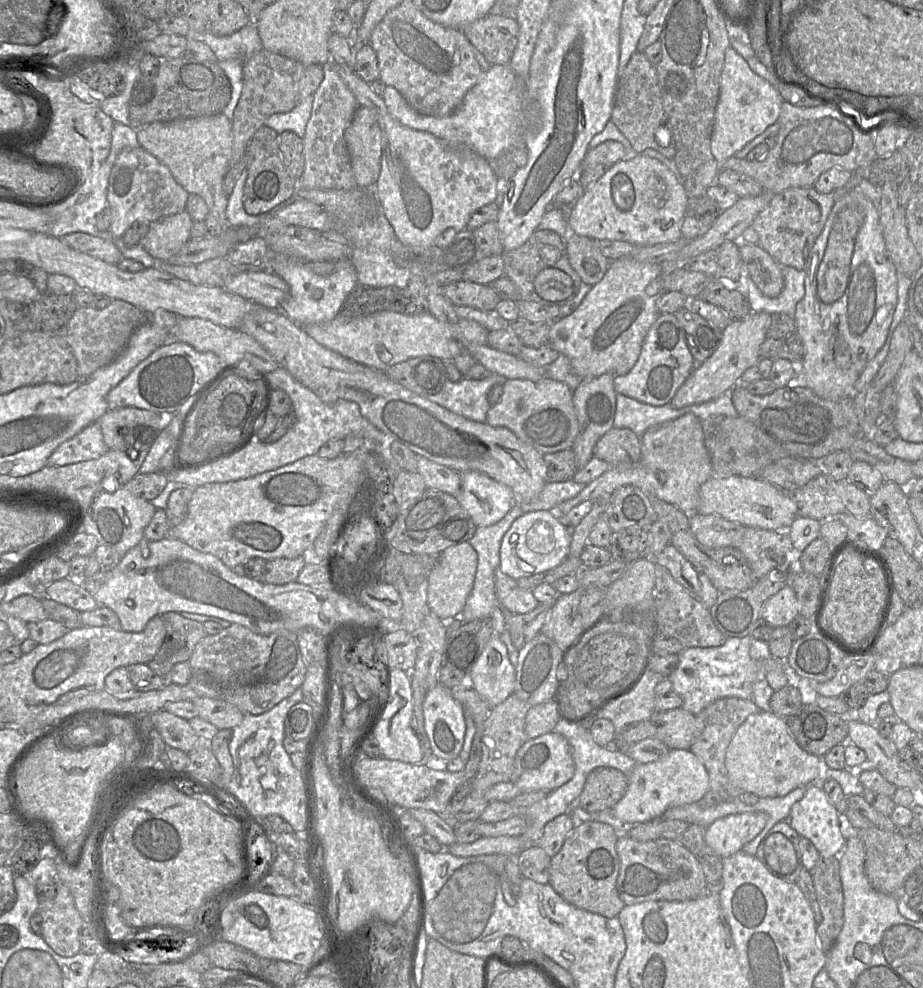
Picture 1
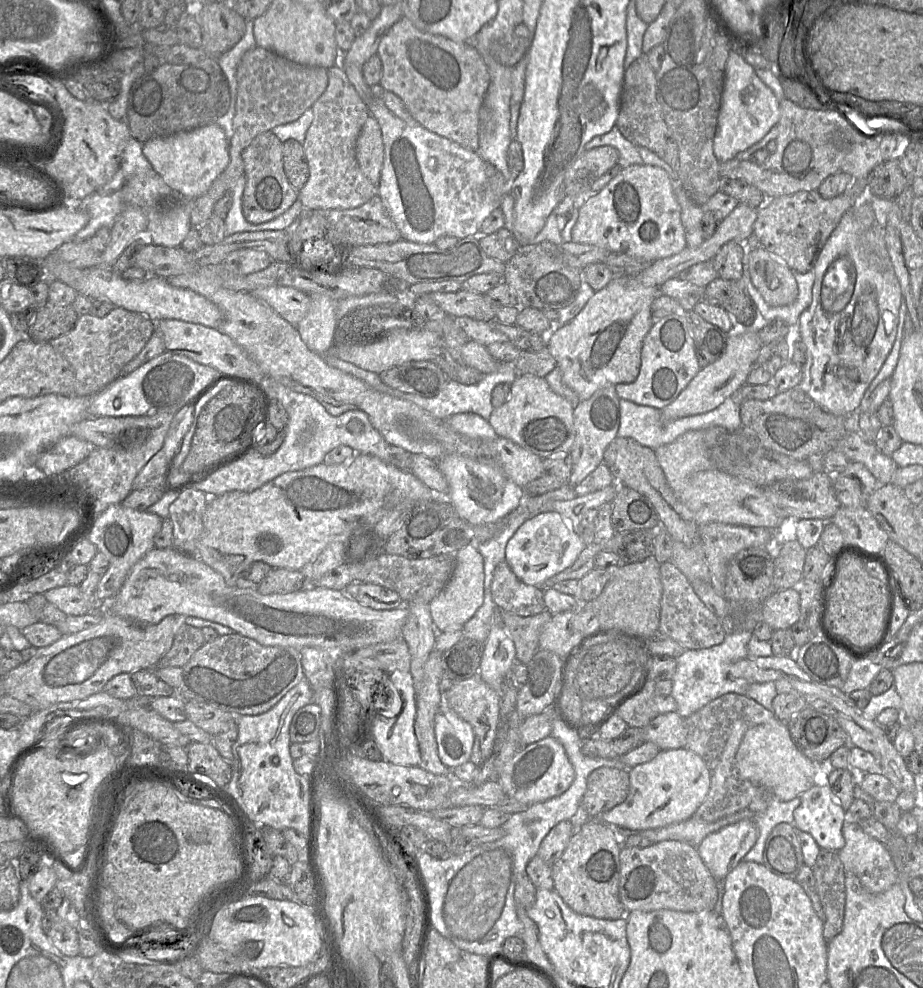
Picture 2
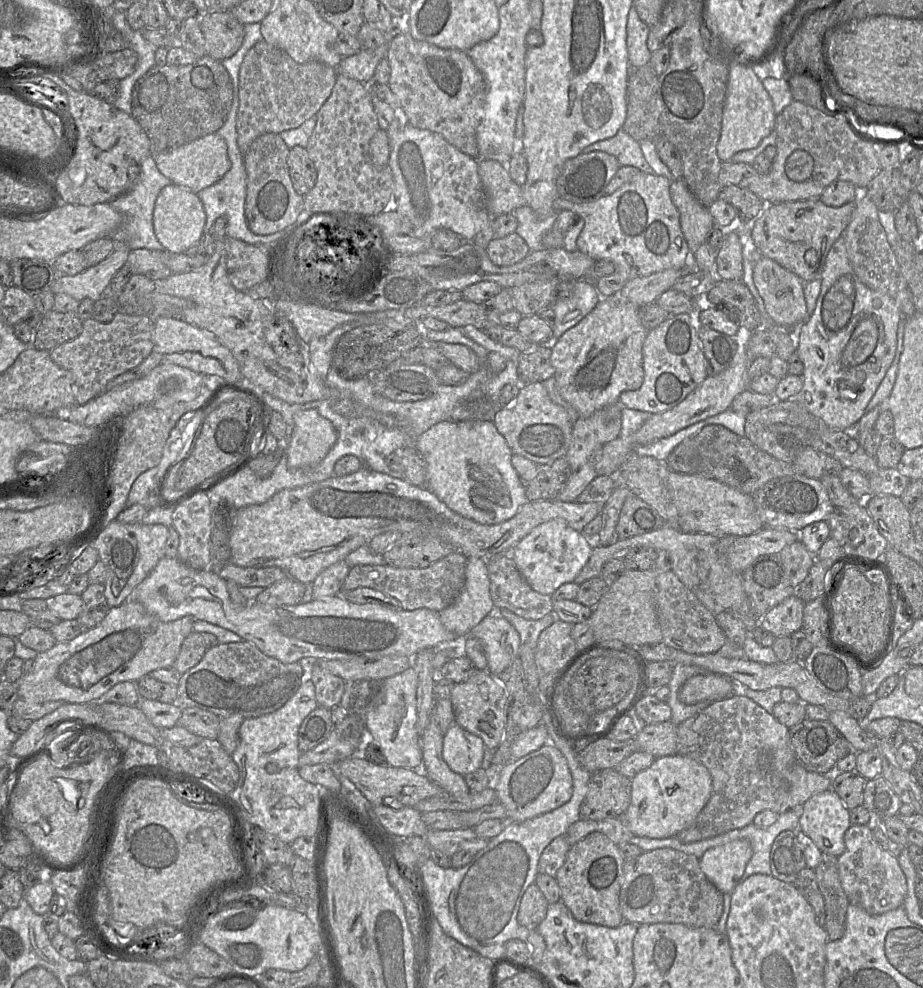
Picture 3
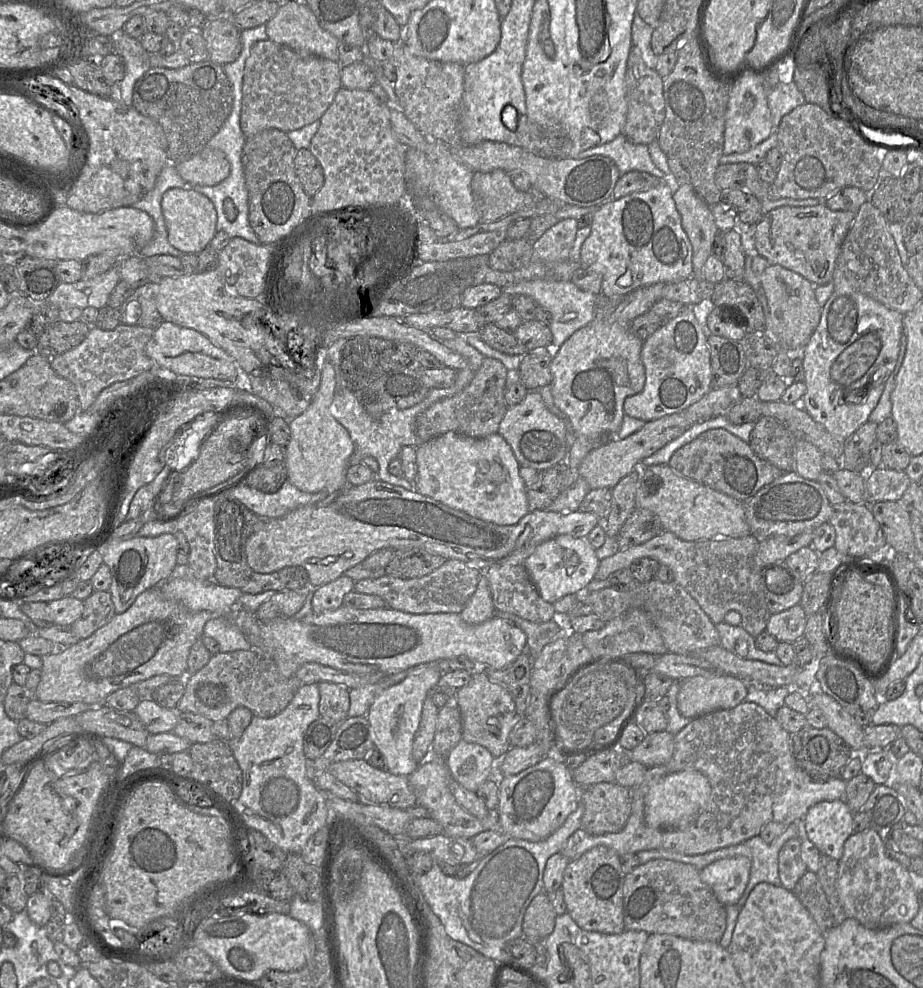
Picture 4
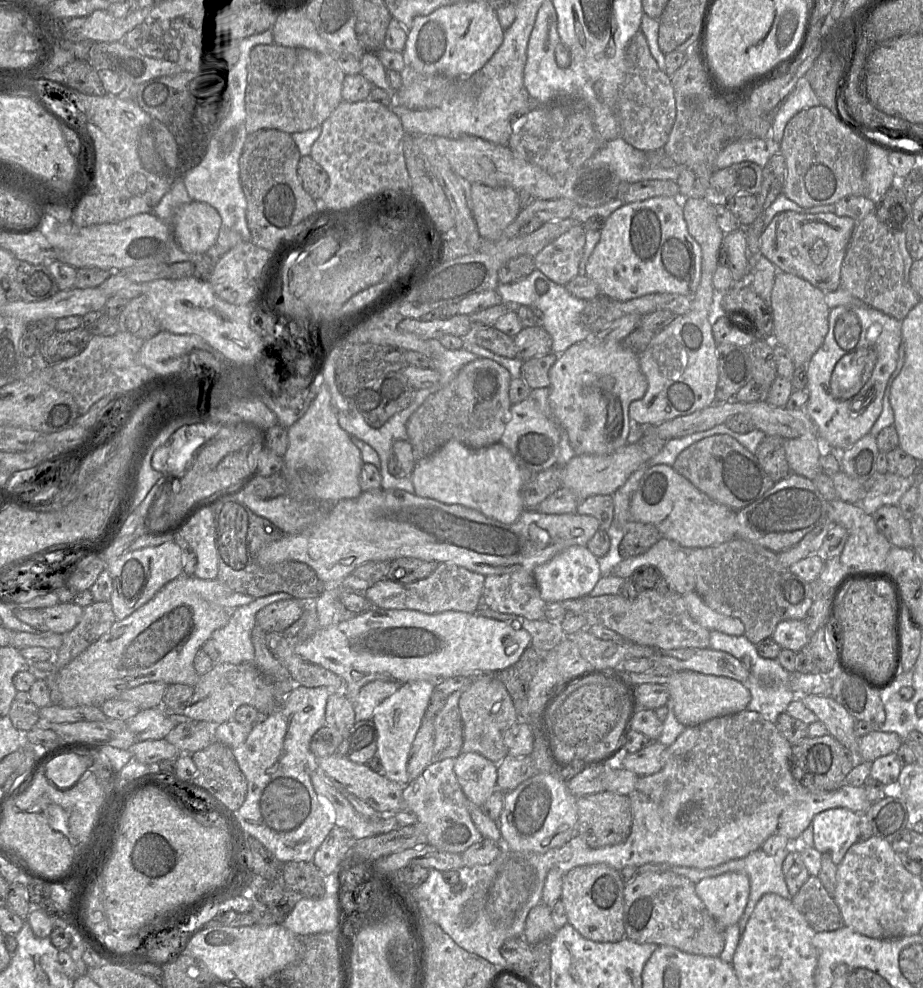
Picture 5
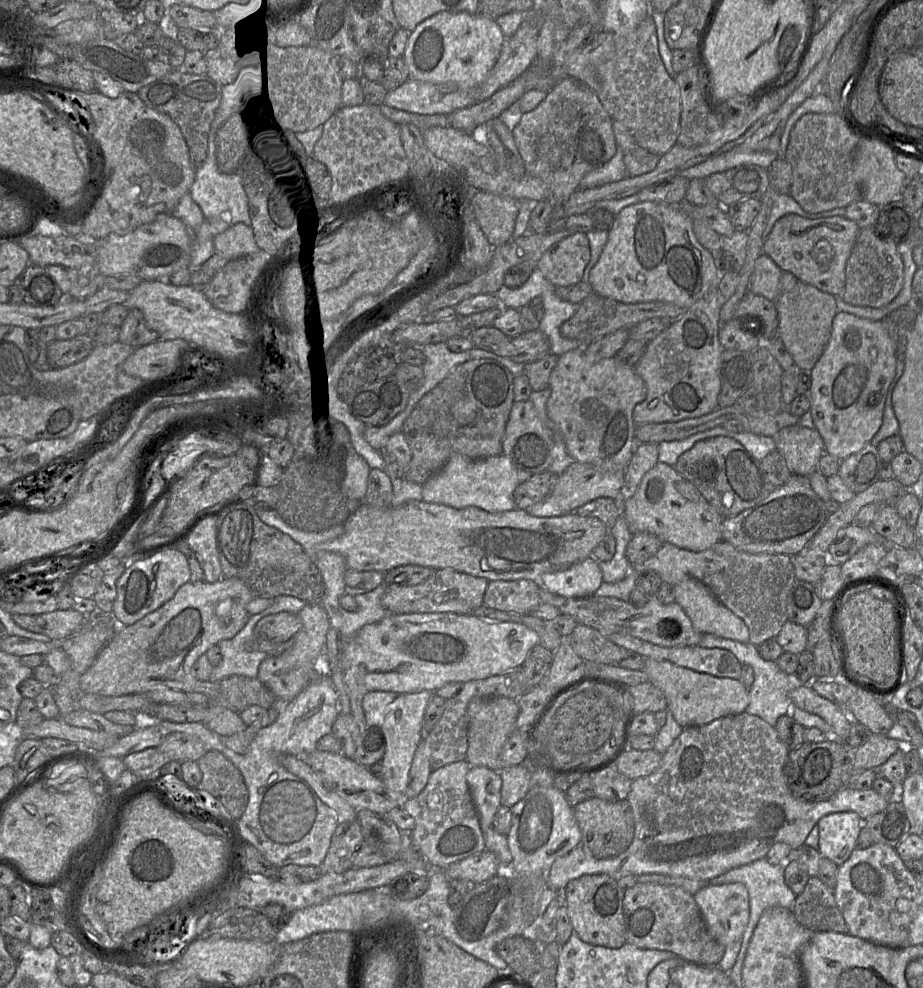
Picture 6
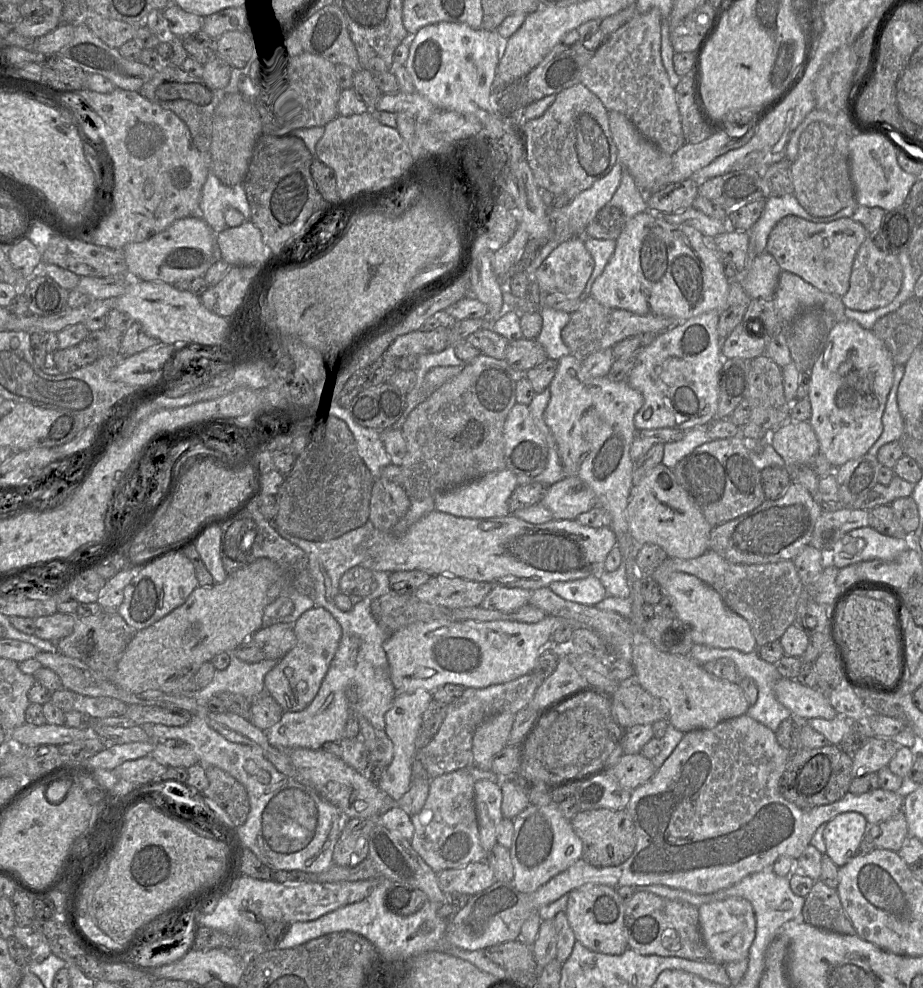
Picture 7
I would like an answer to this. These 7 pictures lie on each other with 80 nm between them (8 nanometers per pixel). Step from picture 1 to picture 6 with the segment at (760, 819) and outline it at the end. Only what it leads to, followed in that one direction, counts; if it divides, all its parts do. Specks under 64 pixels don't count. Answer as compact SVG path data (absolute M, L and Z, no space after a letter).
M708 883L695 895L695 901L712 937L727 946L741 941L749 921L749 894L742 883Z

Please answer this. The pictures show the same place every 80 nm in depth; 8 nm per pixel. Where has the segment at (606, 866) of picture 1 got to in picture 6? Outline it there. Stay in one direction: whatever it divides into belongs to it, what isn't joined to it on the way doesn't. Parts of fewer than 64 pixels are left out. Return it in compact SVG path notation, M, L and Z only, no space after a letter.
M605 874L583 875L569 881L564 892L573 931L583 942L611 949L620 948L626 943L624 891L615 879Z

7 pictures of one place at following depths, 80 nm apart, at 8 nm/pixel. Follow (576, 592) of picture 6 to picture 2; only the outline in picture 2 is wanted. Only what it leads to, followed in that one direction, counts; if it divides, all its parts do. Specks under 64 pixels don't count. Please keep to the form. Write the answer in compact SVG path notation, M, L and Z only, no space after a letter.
M545 512L526 520L517 529L507 542L505 561L522 582L531 586L543 587L546 580L570 567L585 547L586 543L580 534L575 532L559 513Z

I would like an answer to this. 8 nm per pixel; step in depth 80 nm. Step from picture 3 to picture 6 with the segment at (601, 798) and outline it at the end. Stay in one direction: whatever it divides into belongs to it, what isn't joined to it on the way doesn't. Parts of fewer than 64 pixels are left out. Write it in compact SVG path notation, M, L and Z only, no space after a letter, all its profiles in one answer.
M591 797L574 807L574 816L578 823L584 848L597 859L616 857L631 845L635 824L628 800L606 801Z

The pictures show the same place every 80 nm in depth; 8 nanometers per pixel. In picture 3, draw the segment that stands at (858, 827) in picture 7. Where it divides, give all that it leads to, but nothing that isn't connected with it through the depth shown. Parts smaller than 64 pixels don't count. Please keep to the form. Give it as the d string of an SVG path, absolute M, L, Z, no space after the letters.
M832 789L809 798L799 818L801 831L822 853L836 857L845 851L844 835L851 825L850 811Z

